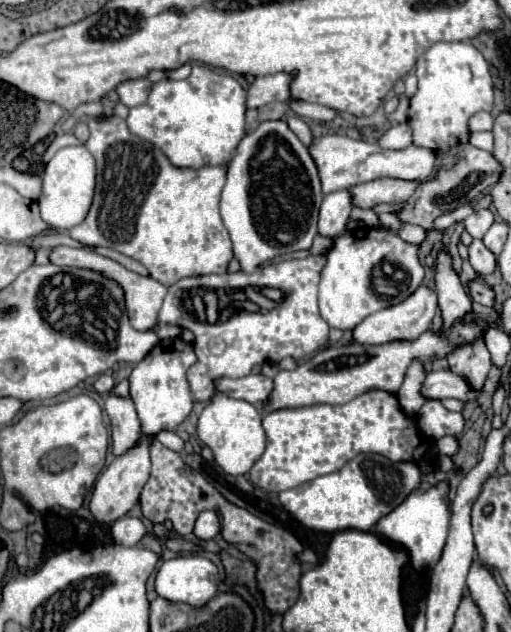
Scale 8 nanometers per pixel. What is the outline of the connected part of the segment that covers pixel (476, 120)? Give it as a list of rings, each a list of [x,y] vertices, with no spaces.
[[[480,111],[470,119],[470,131],[492,131],[492,115],[488,111]]]

